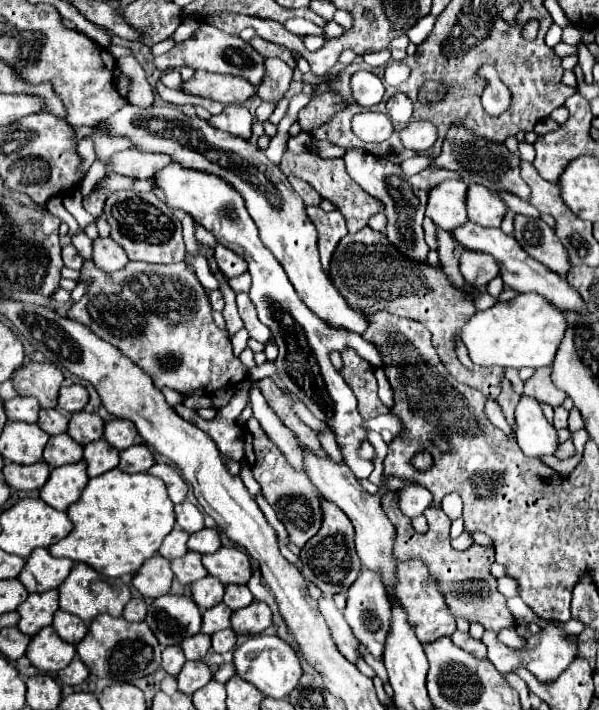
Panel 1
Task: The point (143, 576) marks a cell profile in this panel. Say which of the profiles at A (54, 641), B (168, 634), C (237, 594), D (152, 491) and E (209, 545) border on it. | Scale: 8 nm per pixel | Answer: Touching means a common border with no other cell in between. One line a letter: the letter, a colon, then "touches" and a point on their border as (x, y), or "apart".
A: apart
B: touches (161, 596)
C: apart
D: touches (143, 562)
E: apart

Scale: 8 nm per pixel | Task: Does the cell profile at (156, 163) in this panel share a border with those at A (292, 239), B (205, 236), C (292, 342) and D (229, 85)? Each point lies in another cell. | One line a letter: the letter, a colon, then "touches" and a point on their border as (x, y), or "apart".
A: touches (154, 151)
B: apart
C: touches (163, 167)
D: apart

